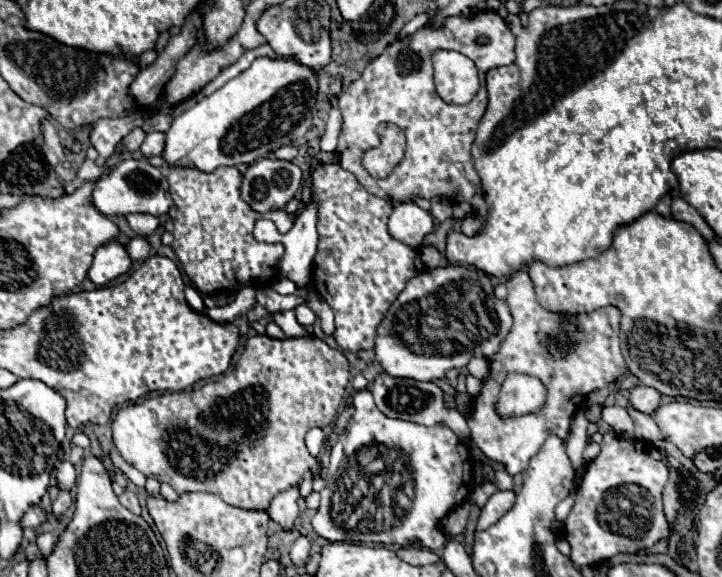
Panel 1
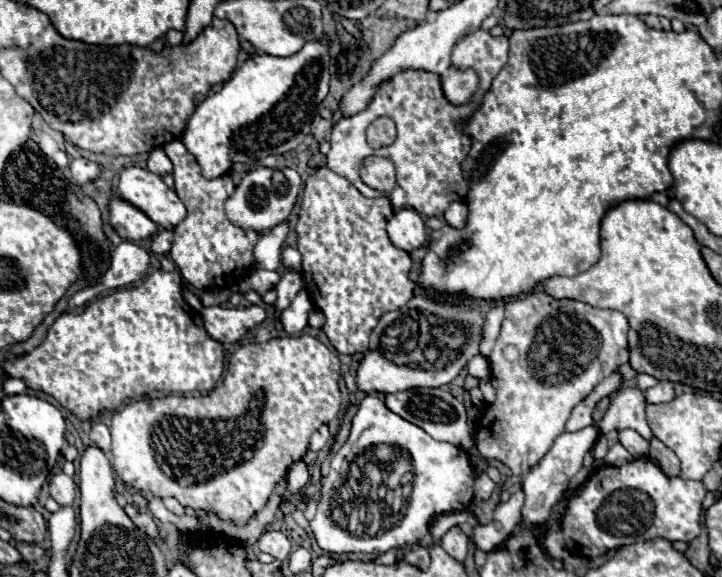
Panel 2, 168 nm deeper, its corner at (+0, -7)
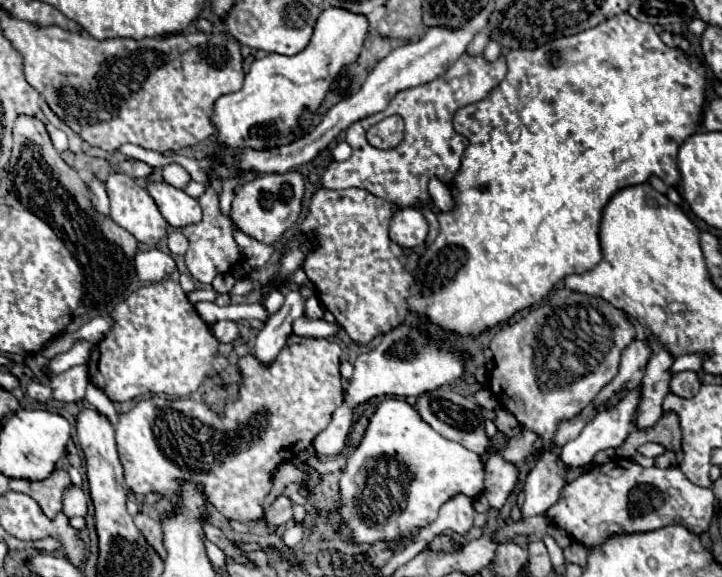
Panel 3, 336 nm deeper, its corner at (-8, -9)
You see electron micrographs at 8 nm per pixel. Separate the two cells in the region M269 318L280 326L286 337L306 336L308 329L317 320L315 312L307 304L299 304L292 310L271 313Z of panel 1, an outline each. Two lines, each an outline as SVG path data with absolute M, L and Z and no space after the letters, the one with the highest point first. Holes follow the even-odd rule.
M299 304L293 309L295 310L296 318L302 327L310 329L315 323L315 320L317 320L315 312L313 312L312 308L307 306L307 304Z
M294 309L271 313L269 318L280 326L286 337L306 336L309 331L308 328L299 324Z

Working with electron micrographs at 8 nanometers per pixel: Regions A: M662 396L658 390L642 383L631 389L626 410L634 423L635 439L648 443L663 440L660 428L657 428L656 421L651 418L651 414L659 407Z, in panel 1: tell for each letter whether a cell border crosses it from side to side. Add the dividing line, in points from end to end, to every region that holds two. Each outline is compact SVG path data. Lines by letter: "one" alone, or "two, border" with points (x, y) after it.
A: two, border (629, 405), (640, 410), (650, 415)

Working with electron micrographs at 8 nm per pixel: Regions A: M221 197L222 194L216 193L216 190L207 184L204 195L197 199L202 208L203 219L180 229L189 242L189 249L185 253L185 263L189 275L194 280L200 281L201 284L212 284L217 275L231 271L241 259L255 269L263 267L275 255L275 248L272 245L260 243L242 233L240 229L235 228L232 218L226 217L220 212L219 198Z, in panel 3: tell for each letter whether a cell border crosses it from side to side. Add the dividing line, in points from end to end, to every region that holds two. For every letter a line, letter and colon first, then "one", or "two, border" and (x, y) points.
A: two, border (235, 228), (232, 236), (241, 251), (242, 258)

